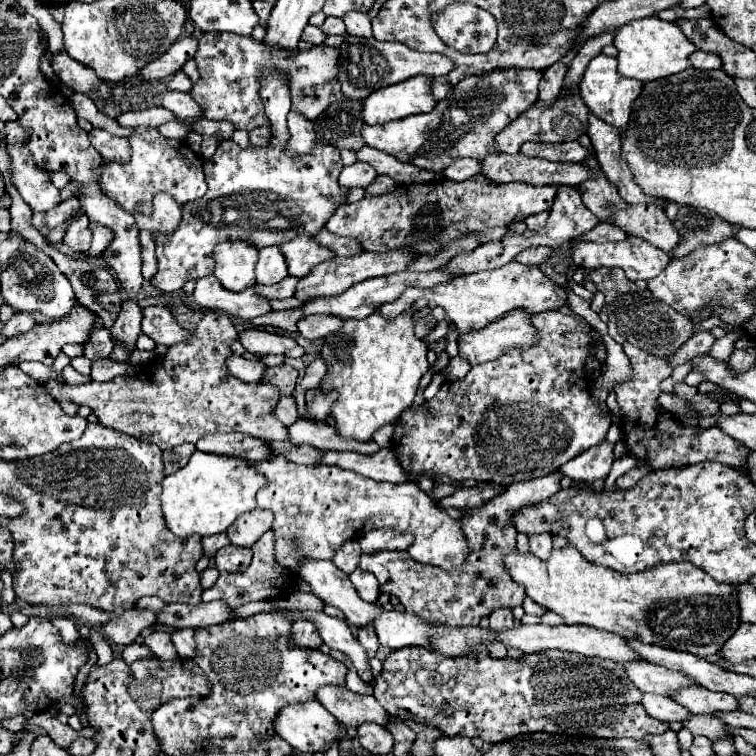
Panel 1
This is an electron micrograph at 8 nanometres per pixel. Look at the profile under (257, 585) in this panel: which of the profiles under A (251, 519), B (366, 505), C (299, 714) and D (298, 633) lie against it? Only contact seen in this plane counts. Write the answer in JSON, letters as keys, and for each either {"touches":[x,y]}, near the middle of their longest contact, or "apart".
{"A":{"touches":[260,537]},"B":{"touches":[274,555]},"C":"apart","D":"apart"}

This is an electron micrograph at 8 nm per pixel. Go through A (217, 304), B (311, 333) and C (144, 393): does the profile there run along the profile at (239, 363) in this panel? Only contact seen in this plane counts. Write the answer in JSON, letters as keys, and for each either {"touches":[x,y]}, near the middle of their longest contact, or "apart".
{"A":"apart","B":"apart","C":{"touches":[236,376]}}

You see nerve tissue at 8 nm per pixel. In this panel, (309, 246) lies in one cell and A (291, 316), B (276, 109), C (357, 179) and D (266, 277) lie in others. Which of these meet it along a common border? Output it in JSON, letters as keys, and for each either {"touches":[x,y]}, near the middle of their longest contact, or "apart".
{"A":"apart","B":{"touches":[295,236]},"C":"apart","D":{"touches":[284,258]}}

